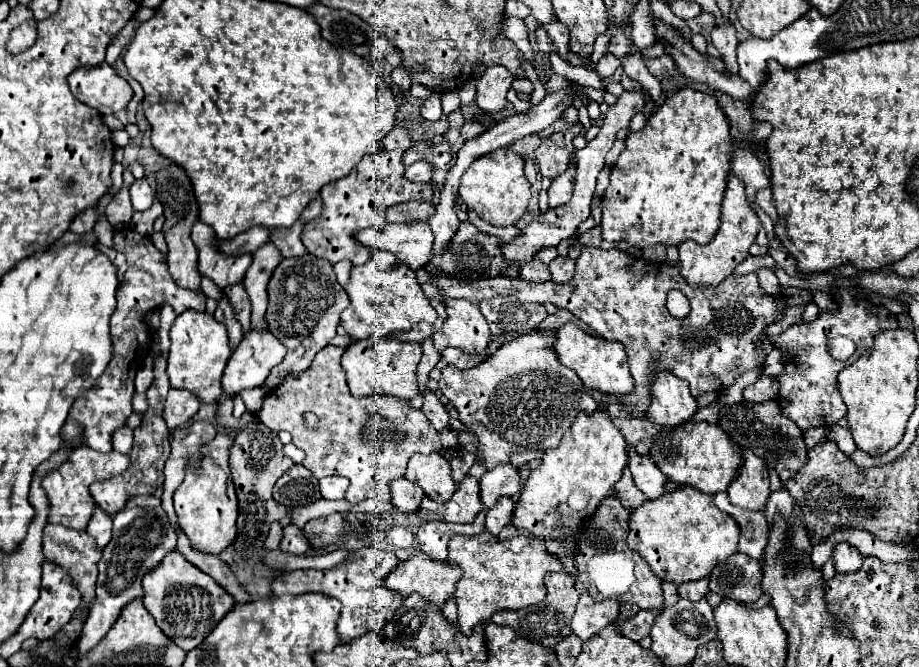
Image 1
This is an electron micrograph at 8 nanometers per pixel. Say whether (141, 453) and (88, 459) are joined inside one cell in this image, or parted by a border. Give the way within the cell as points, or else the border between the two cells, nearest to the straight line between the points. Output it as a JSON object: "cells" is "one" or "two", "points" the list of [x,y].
{"cells":"two","points":[[94,504],[90,486],[98,480],[107,480],[121,476],[131,464],[130,454]]}

